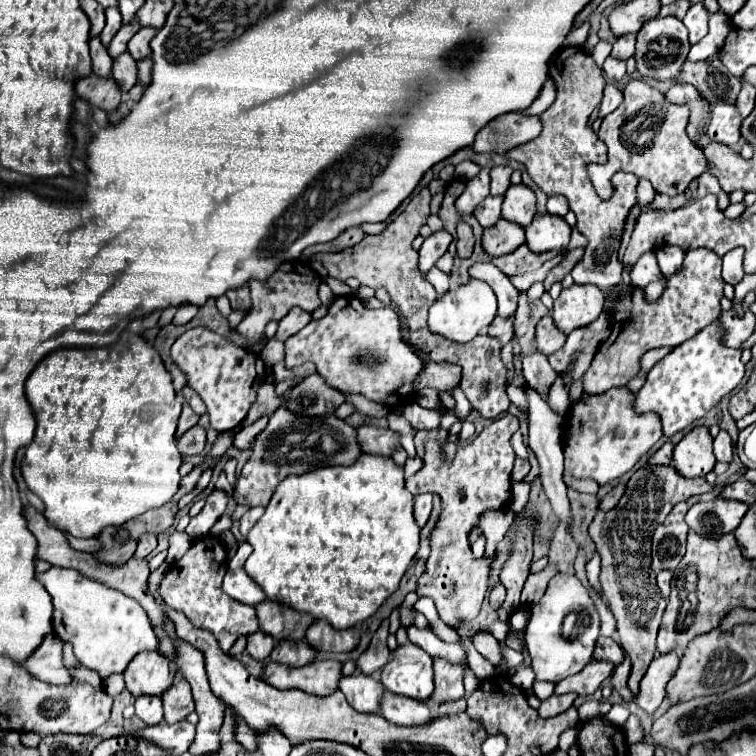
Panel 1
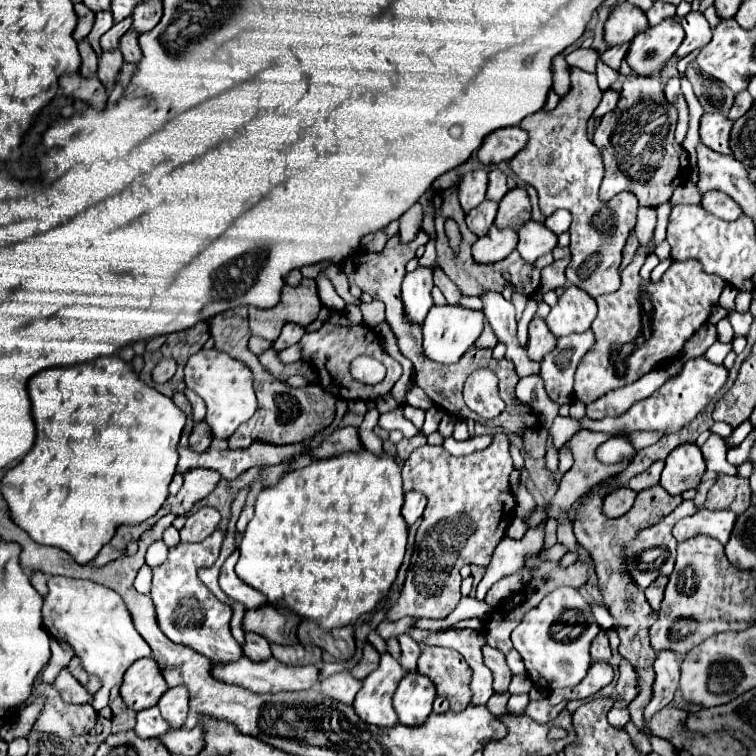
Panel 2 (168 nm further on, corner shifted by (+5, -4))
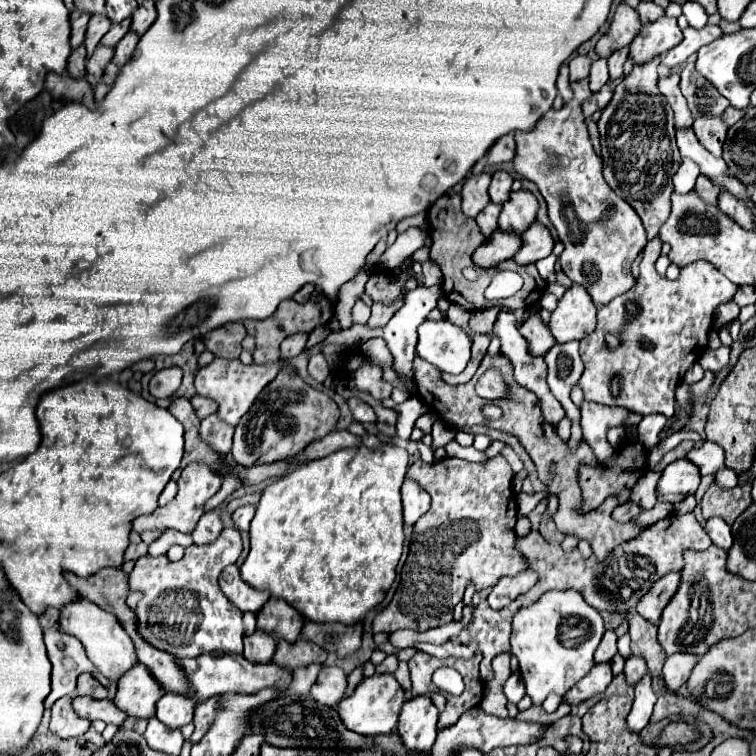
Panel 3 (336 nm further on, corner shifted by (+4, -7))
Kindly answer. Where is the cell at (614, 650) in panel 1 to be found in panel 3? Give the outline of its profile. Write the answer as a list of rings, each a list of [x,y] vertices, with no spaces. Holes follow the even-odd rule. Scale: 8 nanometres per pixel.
[[[607,630],[603,634],[599,648],[595,650],[595,662],[609,662],[615,654],[617,654],[617,634],[613,630]]]

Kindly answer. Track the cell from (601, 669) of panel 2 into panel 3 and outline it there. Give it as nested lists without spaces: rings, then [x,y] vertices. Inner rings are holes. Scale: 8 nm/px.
[[[595,664],[591,668],[591,672],[581,678],[565,696],[569,704],[579,704],[591,696],[597,696],[601,692],[605,692],[605,688],[611,684],[613,674],[611,674],[611,664]]]

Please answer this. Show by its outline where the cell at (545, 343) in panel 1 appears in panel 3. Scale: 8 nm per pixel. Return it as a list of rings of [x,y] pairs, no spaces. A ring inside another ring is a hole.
[[[531,314],[521,326],[519,326],[521,336],[527,340],[529,344],[529,352],[543,356],[545,350],[549,350],[549,346],[555,344],[553,334],[549,332],[549,328],[543,324],[543,320],[539,318],[539,314]]]

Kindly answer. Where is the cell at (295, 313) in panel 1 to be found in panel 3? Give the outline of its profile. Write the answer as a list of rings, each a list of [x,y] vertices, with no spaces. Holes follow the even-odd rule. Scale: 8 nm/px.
[[[293,334],[289,338],[285,338],[281,342],[281,356],[283,358],[295,358],[305,350],[305,342],[307,342],[307,334]]]

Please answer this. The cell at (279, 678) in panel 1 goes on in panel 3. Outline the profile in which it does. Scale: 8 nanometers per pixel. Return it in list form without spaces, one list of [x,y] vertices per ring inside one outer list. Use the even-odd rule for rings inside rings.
[[[201,654],[197,658],[185,658],[177,662],[187,680],[189,680],[189,694],[195,700],[207,700],[213,696],[227,696],[227,694],[253,694],[261,688],[275,686],[275,688],[285,688],[289,686],[289,672],[281,666],[275,664],[255,664],[245,660],[241,654]]]

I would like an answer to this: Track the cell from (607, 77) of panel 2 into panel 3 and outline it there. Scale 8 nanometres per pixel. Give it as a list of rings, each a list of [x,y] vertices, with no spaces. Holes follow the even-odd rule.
[[[599,58],[591,64],[591,74],[589,74],[589,88],[591,92],[599,92],[601,86],[605,86],[609,82],[609,74],[607,74],[607,60]]]

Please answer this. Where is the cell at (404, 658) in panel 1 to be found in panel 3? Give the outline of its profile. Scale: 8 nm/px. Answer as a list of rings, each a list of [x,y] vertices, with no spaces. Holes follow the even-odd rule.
[[[415,696],[403,702],[397,732],[407,750],[415,750],[421,754],[431,752],[433,740],[437,736],[437,716],[439,710],[427,696]]]

